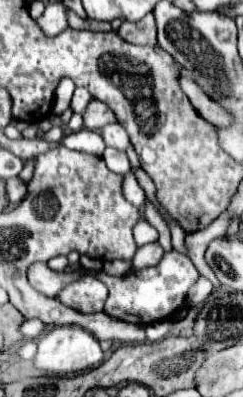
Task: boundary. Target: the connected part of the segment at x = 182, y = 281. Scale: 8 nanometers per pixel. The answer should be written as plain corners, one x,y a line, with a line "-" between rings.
172,250
164,254
160,264
144,268
144,272
136,272
136,276
110,276
106,272
98,272
98,278
108,286
110,292
104,306
106,314
130,324
148,326
170,318
186,302
188,290
198,282
200,272
186,254

